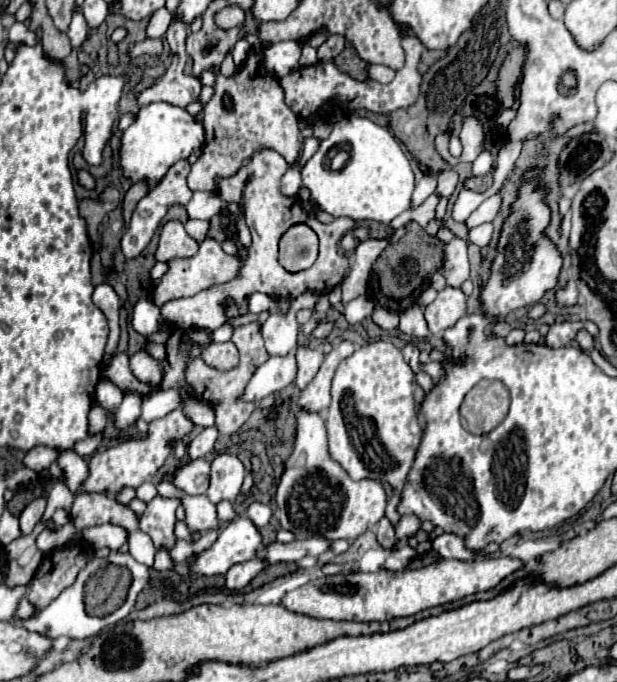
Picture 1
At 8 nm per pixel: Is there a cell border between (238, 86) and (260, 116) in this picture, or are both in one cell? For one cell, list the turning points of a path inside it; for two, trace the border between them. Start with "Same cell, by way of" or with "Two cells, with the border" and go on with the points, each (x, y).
Same cell, by way of (263, 104)

